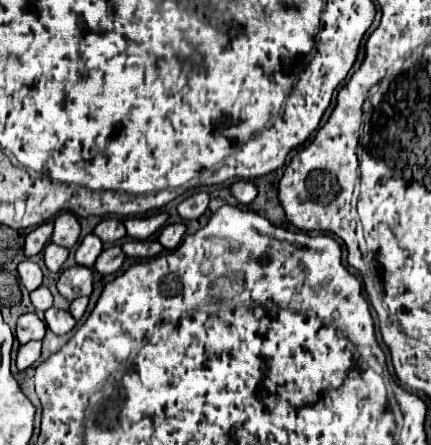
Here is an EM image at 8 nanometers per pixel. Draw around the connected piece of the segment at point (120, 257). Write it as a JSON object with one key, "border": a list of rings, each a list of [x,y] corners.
{"border":[[[113,245],[113,247],[105,249],[105,251],[99,255],[99,259],[97,259],[97,263],[95,263],[95,269],[97,269],[101,275],[111,275],[111,273],[115,273],[115,271],[123,265],[123,261],[125,261],[125,253],[121,251],[119,245]]]}

